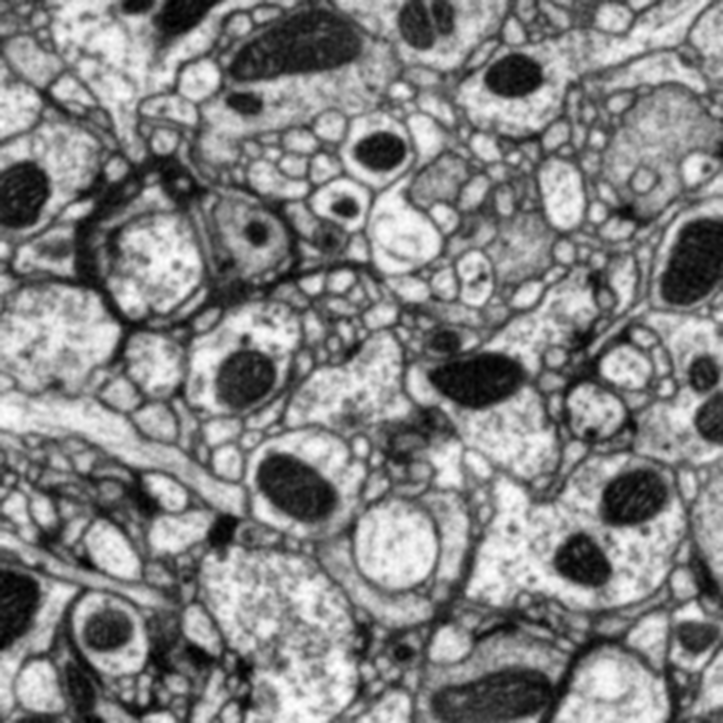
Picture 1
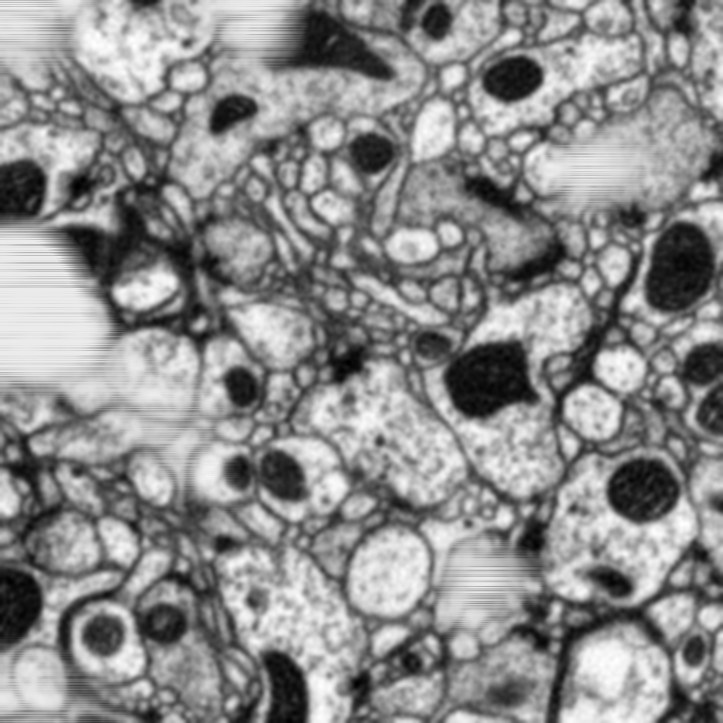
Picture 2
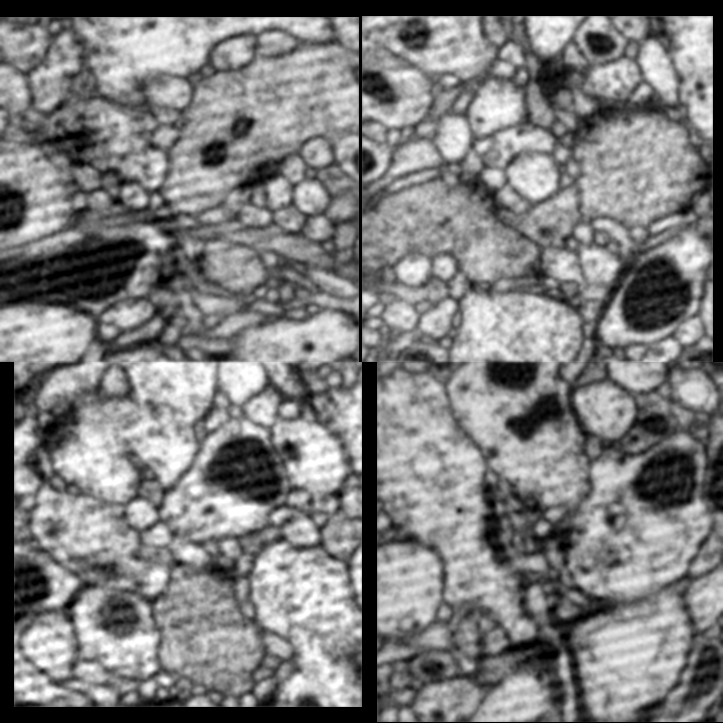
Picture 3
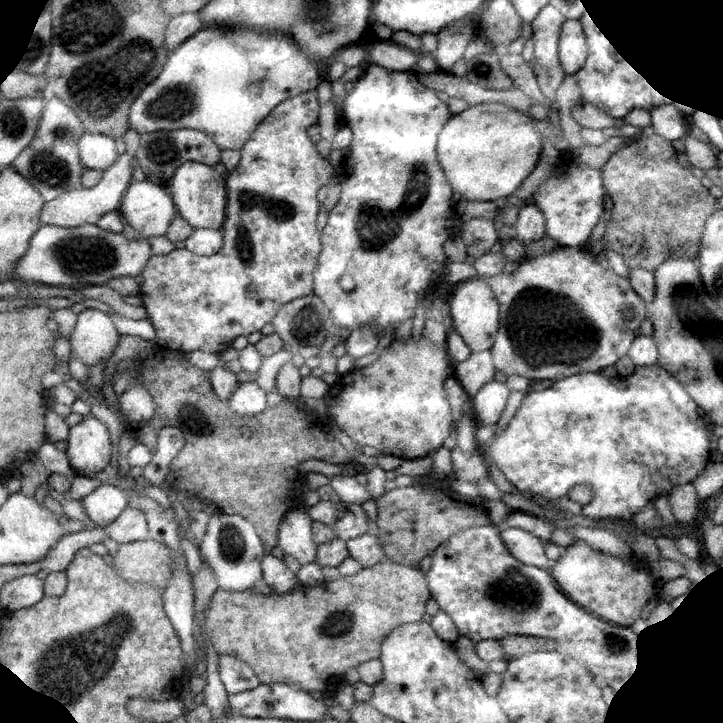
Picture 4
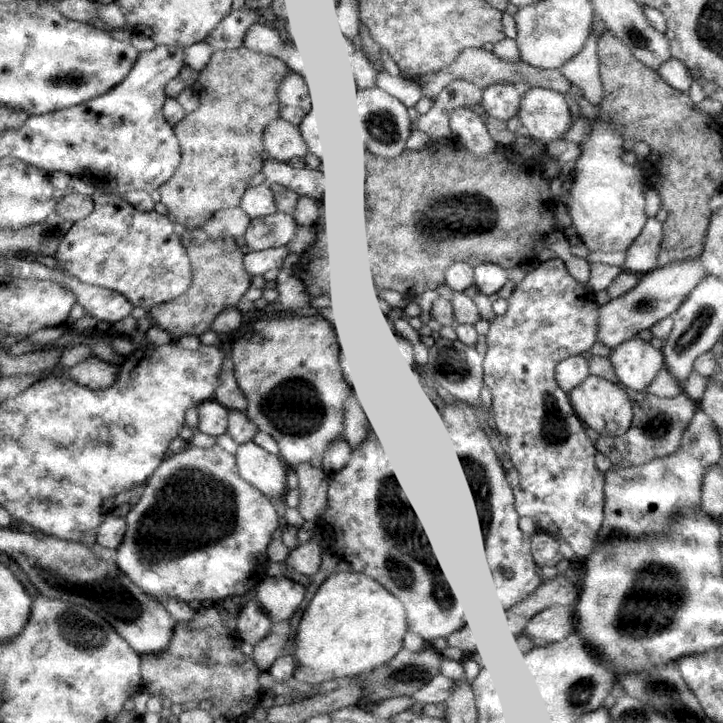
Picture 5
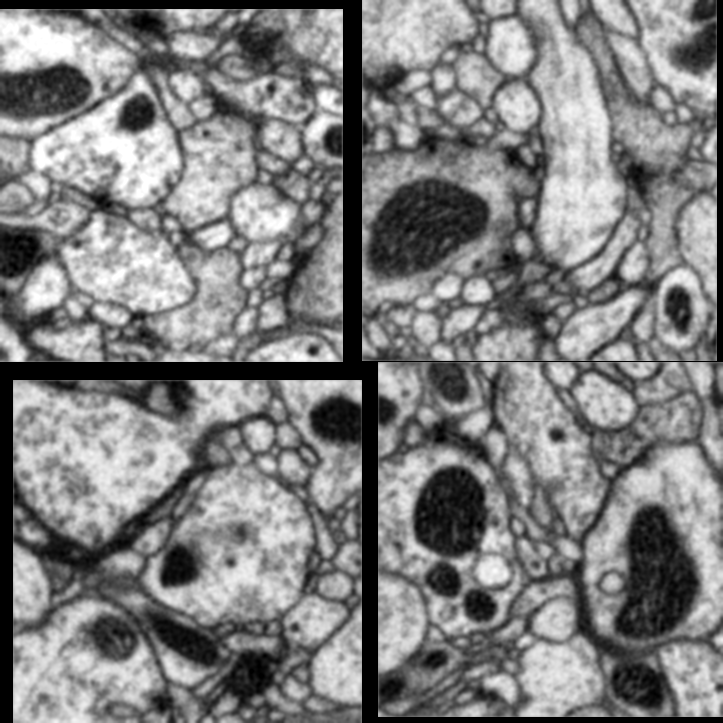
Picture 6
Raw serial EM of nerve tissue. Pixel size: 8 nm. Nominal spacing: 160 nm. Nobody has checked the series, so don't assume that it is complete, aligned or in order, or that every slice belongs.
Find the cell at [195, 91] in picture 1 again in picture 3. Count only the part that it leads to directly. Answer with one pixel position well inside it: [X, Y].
[166, 91]

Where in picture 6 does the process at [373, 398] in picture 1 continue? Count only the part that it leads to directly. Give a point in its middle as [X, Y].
[433, 511]

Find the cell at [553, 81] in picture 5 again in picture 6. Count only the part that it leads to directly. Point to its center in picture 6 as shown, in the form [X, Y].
[476, 77]

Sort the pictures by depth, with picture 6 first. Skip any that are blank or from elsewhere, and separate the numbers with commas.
6, 5, 4, 3, 2, 1

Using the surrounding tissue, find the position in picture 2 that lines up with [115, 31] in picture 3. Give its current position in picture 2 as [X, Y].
[118, 15]

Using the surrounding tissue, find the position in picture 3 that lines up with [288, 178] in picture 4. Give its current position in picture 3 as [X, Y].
[540, 471]

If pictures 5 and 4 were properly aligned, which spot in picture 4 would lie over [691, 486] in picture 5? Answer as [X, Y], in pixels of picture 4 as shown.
[171, 77]

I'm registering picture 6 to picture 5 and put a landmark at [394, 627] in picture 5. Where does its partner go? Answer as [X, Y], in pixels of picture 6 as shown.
[424, 616]

